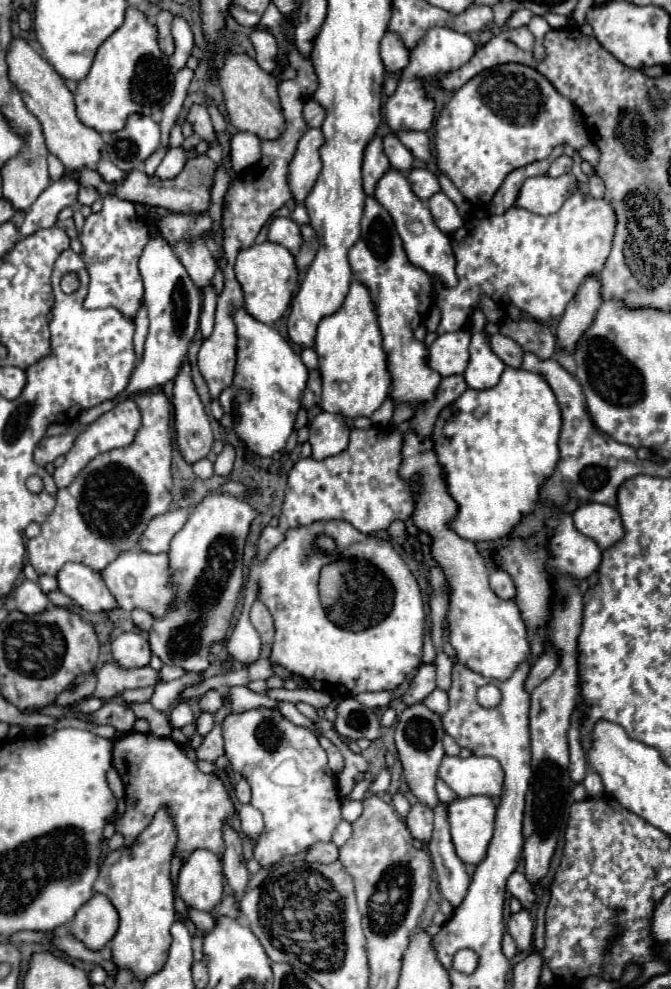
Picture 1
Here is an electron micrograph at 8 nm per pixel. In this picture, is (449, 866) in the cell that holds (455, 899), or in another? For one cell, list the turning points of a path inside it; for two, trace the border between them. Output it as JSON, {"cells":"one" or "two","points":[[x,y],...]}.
{"cells":"one","points":[[458,883]]}

